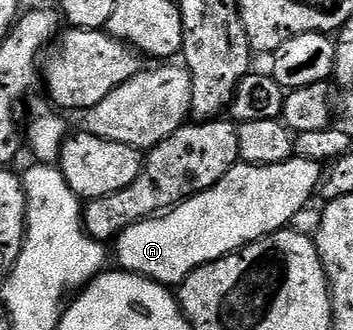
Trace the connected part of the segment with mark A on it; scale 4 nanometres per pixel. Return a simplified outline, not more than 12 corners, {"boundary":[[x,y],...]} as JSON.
{"boundary":[[321,162],[237,163],[115,238],[123,272],[178,287],[291,226]]}

